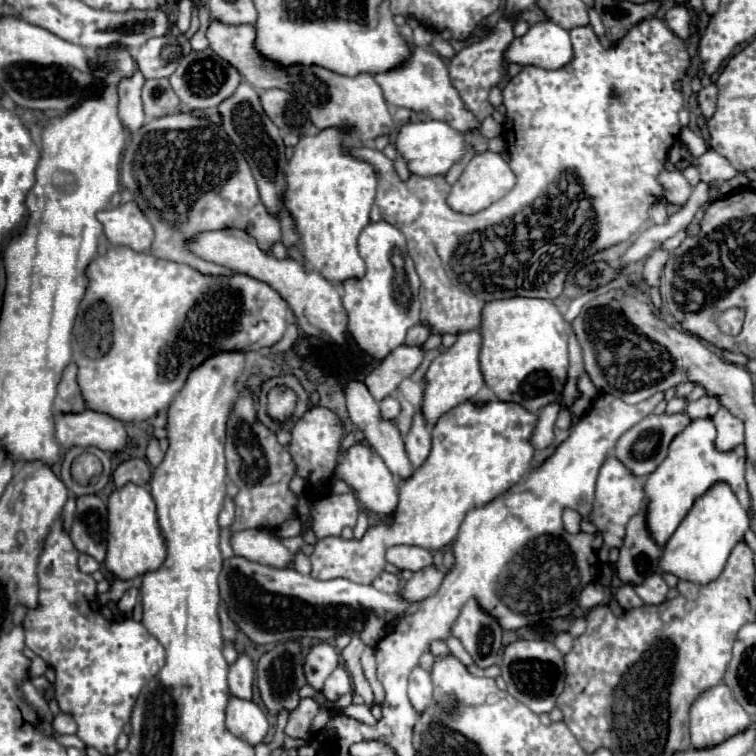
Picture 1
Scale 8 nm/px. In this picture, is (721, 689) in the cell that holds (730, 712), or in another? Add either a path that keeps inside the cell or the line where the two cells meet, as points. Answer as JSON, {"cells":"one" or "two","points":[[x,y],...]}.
{"cells":"one","points":[[727,695]]}

